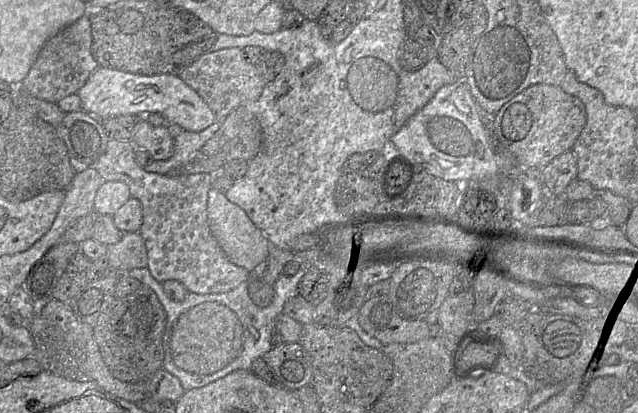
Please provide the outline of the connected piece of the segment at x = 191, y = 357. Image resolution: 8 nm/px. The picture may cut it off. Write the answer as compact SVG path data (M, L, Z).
M302 262L297 273L286 276L283 273L275 281L274 299L266 308L258 307L249 295L248 281L244 281L231 291L219 294L196 294L189 292L182 302L171 300L164 292L163 285L150 273L148 267L136 268L129 275L148 286L157 295L167 315L167 323L163 336L164 362L163 368L177 377L185 391L203 387L211 382L224 378L237 370L249 370L252 363L263 357L272 349L272 335L276 318L283 313L286 301L298 293L298 284L302 276L312 265Z

